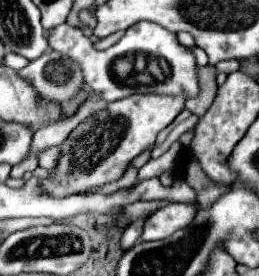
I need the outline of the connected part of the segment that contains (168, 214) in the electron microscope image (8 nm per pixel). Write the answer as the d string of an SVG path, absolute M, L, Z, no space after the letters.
M170 203L164 209L156 211L152 217L146 219L144 229L142 229L142 241L160 241L170 237L176 229L182 225L188 225L192 217L196 215L194 205L186 203Z

